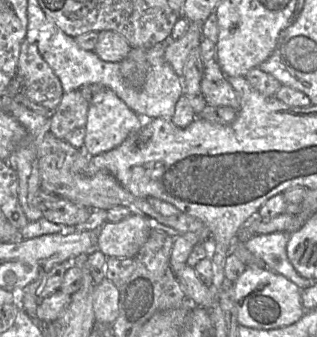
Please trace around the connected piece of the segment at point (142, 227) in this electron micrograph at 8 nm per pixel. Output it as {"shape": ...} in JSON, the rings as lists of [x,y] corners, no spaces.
{"shape":[[[131,214],[119,222],[105,222],[97,230],[96,248],[107,257],[134,258],[146,242],[151,227],[139,215]]]}

